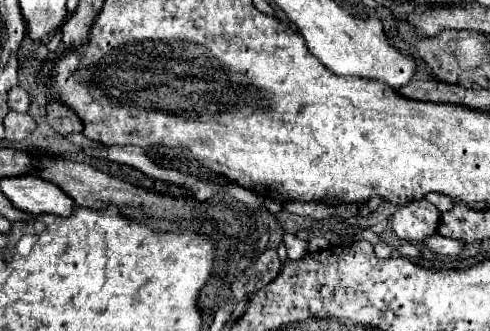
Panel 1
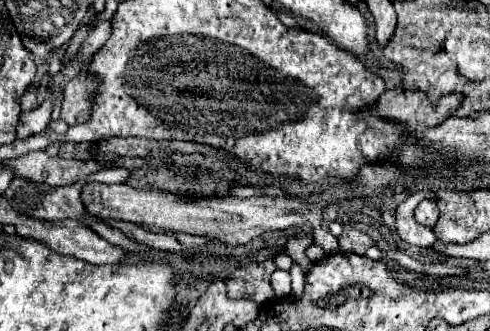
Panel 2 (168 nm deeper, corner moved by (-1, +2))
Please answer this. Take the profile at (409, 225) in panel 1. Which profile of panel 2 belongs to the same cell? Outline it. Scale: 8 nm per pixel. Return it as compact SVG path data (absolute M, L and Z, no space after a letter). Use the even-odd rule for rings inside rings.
M422 201L416 209L414 209L414 219L418 225L424 225L424 227L434 227L436 221L438 221L438 207L436 207L436 201Z

